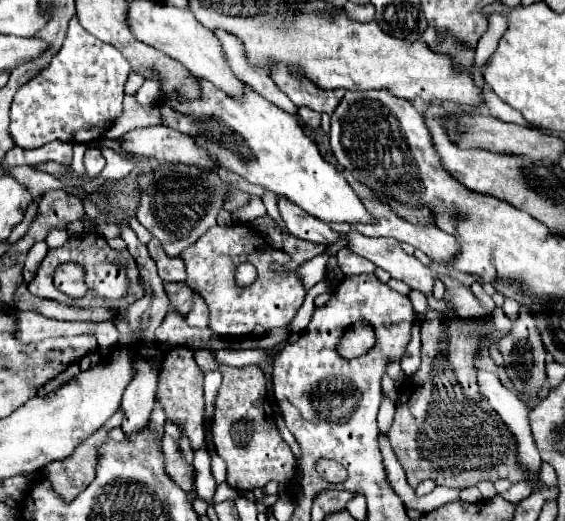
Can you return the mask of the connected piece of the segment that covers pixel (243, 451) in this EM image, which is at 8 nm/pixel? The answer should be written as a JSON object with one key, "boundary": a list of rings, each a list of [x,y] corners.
{"boundary":[[[218,363],[214,367],[222,371],[222,385],[214,409],[214,449],[228,465],[226,481],[230,487],[236,491],[252,491],[254,487],[264,487],[268,479],[292,479],[296,459],[276,429],[262,369],[258,365],[236,369]]]}

